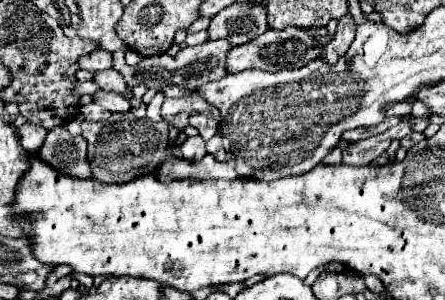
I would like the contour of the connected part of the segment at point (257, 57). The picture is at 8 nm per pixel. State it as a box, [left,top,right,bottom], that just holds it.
[225,27,331,73]

